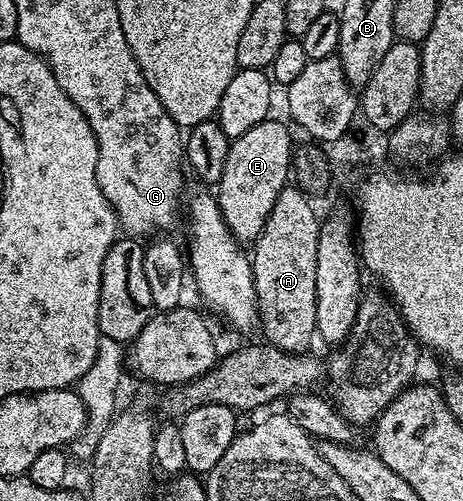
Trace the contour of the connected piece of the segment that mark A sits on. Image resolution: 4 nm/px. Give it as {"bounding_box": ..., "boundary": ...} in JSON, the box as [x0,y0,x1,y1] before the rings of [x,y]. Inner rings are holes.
{"bounding_box":[250,186,321,354],"boundary":[[[285,186],[278,194],[278,198],[274,198],[274,210],[270,210],[270,214],[266,218],[266,222],[262,226],[262,230],[256,235],[254,243],[250,248],[250,259],[252,261],[252,277],[254,278],[254,294],[256,295],[256,310],[258,313],[259,331],[264,331],[264,336],[269,345],[273,348],[280,348],[283,352],[291,352],[300,354],[305,351],[304,348],[316,336],[316,287],[318,286],[318,238],[320,237],[321,217],[316,217],[316,212],[312,209],[313,202],[309,195],[301,191],[296,186]]]}

